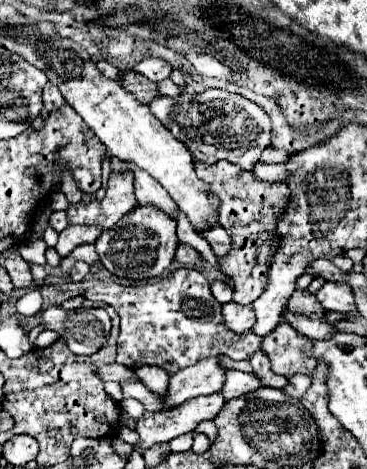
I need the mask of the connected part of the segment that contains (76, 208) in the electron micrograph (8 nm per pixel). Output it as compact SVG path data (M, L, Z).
M111 171L105 197L89 203L69 203L67 221L71 225L95 225L101 229L111 229L121 217L125 217L135 207L137 201L133 193L131 173Z

